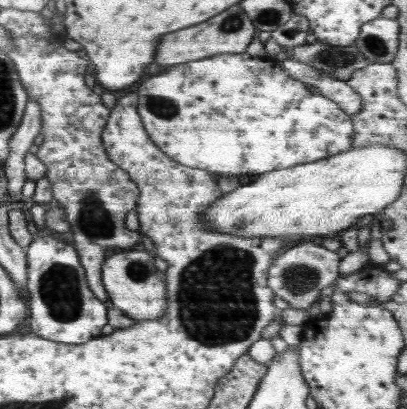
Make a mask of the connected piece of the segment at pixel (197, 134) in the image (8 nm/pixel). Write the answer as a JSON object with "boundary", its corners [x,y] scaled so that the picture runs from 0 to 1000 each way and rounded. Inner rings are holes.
{"boundary":[[[602,127],[590,132],[550,130],[545,134],[514,137],[506,147],[479,147],[467,156],[437,156],[408,171],[403,181],[373,186],[356,196],[339,215],[337,271],[354,301],[354,315],[376,352],[393,362],[420,391],[437,401],[452,401],[467,411],[491,411],[511,421],[545,421],[545,425],[641,425],[666,418],[690,416],[698,411],[727,408],[737,401],[796,391],[865,364],[867,359],[867,303],[860,281],[853,281],[826,249],[806,242],[803,235],[789,232],[771,215],[737,200],[725,191],[713,191],[708,176],[698,176],[693,154],[678,142],[622,139]]]}

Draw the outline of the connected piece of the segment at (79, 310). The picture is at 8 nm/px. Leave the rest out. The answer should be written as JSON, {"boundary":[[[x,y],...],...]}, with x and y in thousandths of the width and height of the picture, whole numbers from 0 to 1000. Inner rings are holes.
{"boundary":[[[101,570],[88,575],[64,604],[64,621],[66,689],[59,709],[71,751],[69,809],[140,839],[177,844],[206,841],[229,826],[246,824],[251,802],[265,792],[263,763],[270,751],[246,738],[221,709],[189,604],[145,589],[118,570]]]}

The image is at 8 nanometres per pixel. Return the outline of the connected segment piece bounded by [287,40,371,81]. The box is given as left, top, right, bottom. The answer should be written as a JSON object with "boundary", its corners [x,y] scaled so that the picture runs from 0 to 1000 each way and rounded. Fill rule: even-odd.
{"boundary":[[[779,98],[771,108],[722,112],[705,125],[722,144],[830,196],[855,196],[875,171],[889,171],[912,154],[870,108],[818,110]]]}

